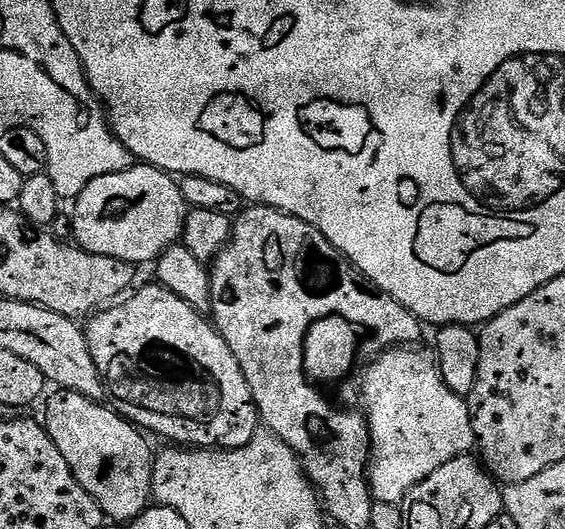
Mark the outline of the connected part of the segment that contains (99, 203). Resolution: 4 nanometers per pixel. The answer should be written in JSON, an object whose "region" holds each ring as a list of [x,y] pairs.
{"region":[[[144,163],[134,164],[132,169],[127,171],[119,171],[115,175],[99,175],[99,179],[91,179],[91,183],[87,183],[87,187],[83,187],[83,191],[72,202],[71,212],[73,215],[73,236],[76,244],[80,248],[85,249],[88,253],[95,255],[107,255],[111,259],[119,259],[120,261],[128,261],[134,267],[140,267],[144,261],[149,263],[156,262],[163,251],[167,251],[167,247],[178,244],[182,240],[185,231],[185,214],[187,206],[183,195],[181,194],[181,186],[170,174],[163,169],[154,169]]]}

